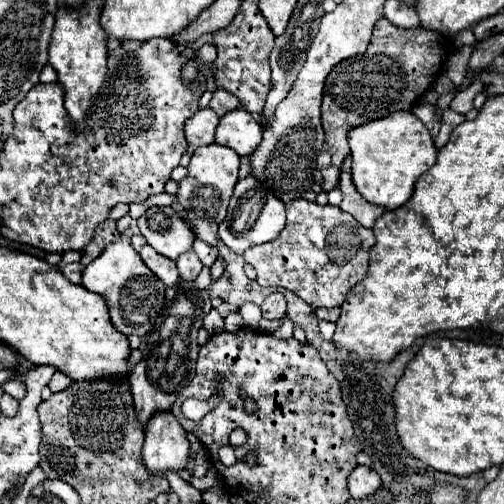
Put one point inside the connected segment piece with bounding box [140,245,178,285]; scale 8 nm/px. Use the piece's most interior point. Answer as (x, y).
(165, 269)

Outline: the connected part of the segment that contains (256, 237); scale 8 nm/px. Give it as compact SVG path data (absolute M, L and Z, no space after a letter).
M248 175L248 177L240 179L236 189L234 189L234 195L232 195L230 207L228 207L228 217L220 225L220 239L234 253L242 255L252 245L272 241L284 229L284 225L286 225L286 207L284 207L284 203L272 191L266 191L258 183L258 179Z

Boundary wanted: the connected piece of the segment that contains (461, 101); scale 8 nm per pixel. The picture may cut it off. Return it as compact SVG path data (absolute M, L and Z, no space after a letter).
M475 78L470 86L460 90L456 94L455 98L451 102L450 108L460 114L465 115L473 108L472 100L474 97L482 91L484 91L483 83L478 78Z

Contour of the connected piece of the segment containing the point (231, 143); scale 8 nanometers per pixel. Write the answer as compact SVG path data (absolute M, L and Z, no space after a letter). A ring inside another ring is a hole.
M234 109L220 119L216 143L234 149L240 157L250 155L262 141L262 125L246 111Z

